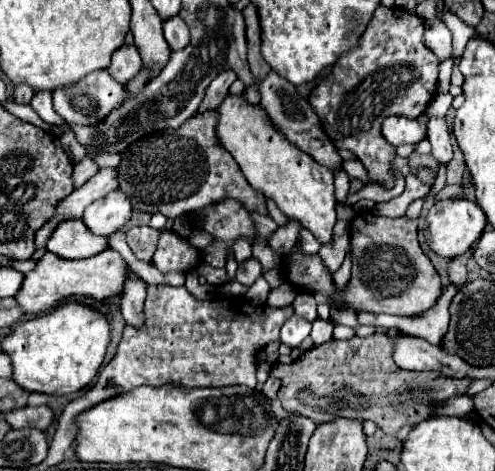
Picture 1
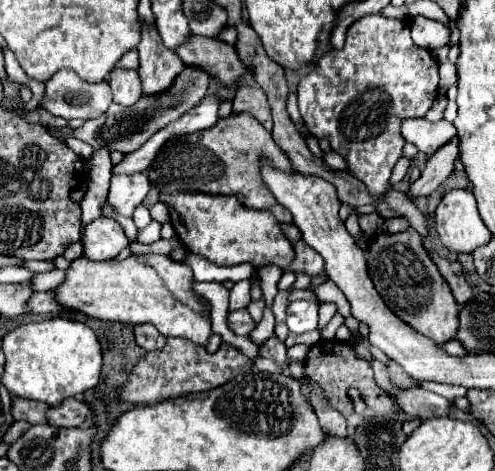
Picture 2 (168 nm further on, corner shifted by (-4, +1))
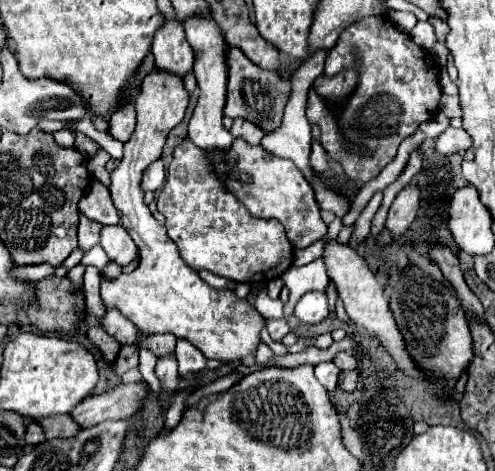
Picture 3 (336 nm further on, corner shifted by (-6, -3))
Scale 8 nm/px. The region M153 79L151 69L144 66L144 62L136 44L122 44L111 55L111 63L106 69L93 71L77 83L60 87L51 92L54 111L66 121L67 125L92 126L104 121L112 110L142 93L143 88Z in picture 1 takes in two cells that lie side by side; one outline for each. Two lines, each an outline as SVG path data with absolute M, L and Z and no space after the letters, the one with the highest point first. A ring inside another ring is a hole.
M122 44L117 51L112 53L111 63L107 69L115 81L119 84L127 84L133 80L134 76L137 76L143 66L144 62L136 44Z
M143 66L137 76L127 84L119 84L108 72L108 69L93 71L77 83L60 87L51 92L54 111L66 121L67 125L92 126L104 121L112 110L119 109L121 105L142 93L143 88L153 79L151 69Z

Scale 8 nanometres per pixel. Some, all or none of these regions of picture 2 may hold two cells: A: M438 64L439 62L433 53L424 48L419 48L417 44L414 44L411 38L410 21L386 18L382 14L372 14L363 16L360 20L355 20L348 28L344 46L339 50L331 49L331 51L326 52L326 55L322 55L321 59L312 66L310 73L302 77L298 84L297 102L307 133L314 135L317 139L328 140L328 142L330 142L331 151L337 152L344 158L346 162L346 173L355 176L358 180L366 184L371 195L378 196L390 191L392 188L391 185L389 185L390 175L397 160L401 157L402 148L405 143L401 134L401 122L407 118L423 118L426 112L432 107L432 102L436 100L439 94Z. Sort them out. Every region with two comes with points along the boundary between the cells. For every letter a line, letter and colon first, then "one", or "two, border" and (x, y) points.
A: one

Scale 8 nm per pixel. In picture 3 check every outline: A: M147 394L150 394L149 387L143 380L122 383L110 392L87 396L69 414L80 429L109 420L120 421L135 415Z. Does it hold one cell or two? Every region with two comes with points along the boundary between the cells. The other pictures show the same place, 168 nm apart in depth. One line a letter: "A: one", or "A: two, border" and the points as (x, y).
A: one

